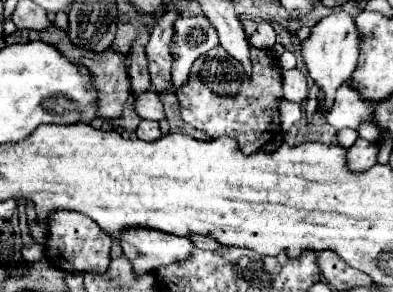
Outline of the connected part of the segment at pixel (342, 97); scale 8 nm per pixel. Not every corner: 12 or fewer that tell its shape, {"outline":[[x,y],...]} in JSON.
{"outline":[[350,82],[336,90],[330,108],[318,92],[318,110],[336,130],[358,128],[372,118]]}

